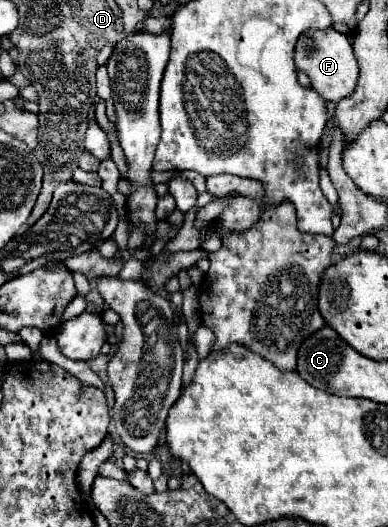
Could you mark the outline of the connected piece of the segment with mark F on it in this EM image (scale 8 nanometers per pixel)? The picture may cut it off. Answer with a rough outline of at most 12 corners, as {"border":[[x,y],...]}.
{"border":[[334,28],[306,30],[294,62],[312,88],[338,102],[358,64]]}

